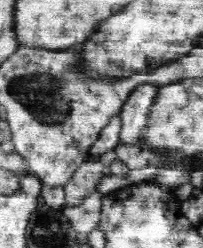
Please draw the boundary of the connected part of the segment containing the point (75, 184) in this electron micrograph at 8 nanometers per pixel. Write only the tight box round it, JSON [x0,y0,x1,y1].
[63,159,103,208]

